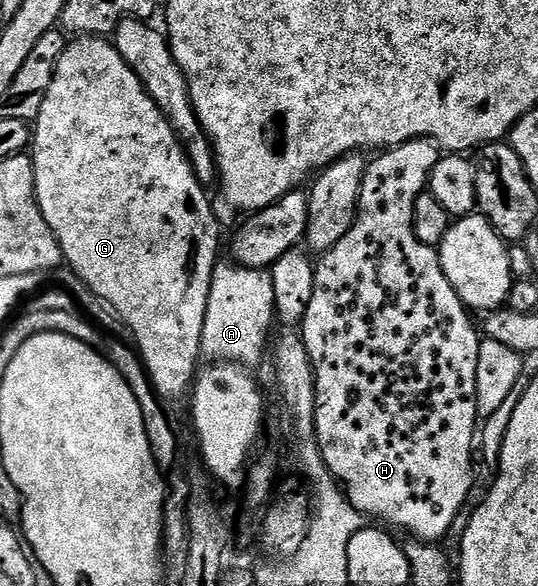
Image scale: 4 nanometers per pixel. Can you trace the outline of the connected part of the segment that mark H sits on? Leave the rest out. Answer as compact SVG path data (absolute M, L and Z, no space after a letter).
M427 138L407 140L396 148L381 151L377 155L380 157L365 167L360 201L356 207L356 221L350 226L342 242L338 242L338 246L323 253L315 261L314 294L310 294L310 306L306 306L302 321L302 339L316 380L316 442L330 474L343 489L349 502L365 517L373 516L376 519L373 521L383 522L385 525L393 524L388 526L393 529L401 528L402 531L409 532L409 537L425 542L443 541L443 536L449 535L452 529L454 518L461 515L463 504L473 486L472 443L475 445L478 440L475 378L478 373L478 350L482 336L477 325L476 328L472 325L473 317L469 309L465 308L458 298L454 286L450 286L450 278L446 278L440 265L439 251L418 242L418 234L414 230L416 200L427 189L430 174L441 155L441 149Z

